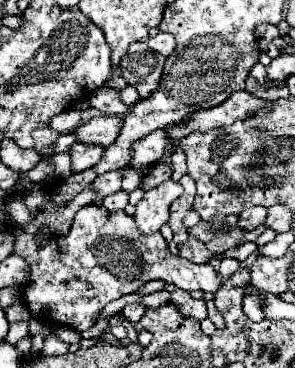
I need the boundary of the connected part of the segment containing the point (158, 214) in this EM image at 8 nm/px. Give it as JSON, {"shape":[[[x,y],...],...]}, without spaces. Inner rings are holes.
{"shape":[[[164,181],[162,185],[148,189],[142,201],[136,205],[136,225],[142,233],[156,233],[164,223],[168,223],[168,209],[170,203],[180,197],[184,187],[178,181]]]}

